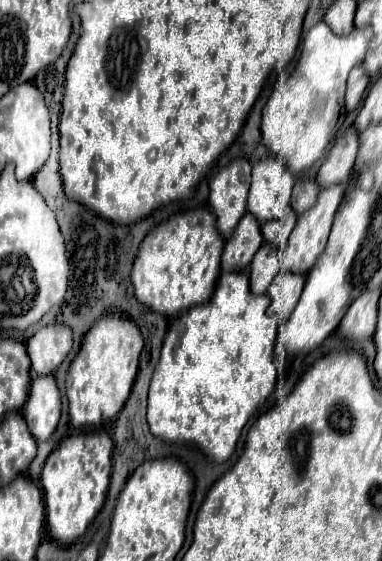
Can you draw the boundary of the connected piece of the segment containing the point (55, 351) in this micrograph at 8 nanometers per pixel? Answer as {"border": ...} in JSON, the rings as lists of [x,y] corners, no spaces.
{"border":[[[48,325],[36,331],[28,343],[32,371],[36,375],[54,375],[72,349],[72,331],[66,325]]]}

